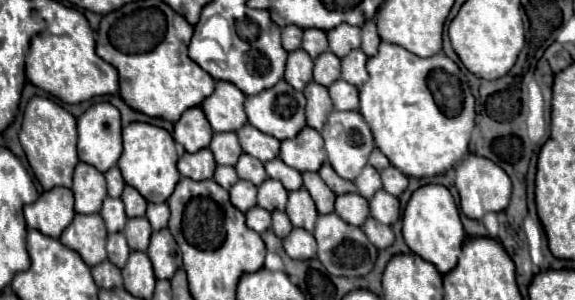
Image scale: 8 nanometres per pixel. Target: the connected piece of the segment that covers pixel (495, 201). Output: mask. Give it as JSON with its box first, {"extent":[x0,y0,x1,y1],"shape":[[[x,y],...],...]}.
{"extent":[456,153,512,219],"shape":[[[470,153],[468,157],[464,157],[464,161],[460,161],[460,165],[456,165],[456,189],[460,195],[462,213],[470,219],[482,219],[484,213],[488,211],[498,213],[508,207],[510,193],[512,193],[512,181],[500,165],[496,165],[494,161],[486,157]]]}

